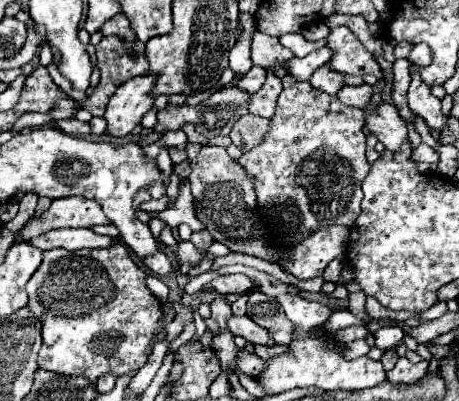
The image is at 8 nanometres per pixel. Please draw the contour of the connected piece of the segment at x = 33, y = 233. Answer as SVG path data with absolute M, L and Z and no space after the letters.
M64 197L54 199L52 205L38 215L32 215L32 219L16 233L16 237L30 241L32 237L38 237L52 229L70 229L70 227L94 227L95 225L112 225L110 219L102 211L96 201L90 201L86 197Z

